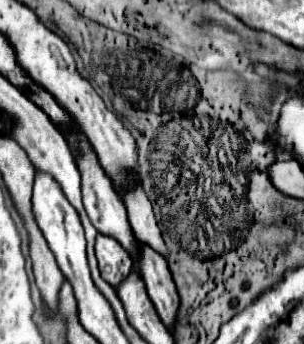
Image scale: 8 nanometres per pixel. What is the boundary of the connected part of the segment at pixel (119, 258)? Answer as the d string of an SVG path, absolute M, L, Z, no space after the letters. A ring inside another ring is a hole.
M97 235L95 239L95 255L99 261L101 277L117 287L133 269L133 257L121 247L121 243L109 235Z

